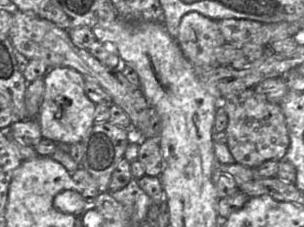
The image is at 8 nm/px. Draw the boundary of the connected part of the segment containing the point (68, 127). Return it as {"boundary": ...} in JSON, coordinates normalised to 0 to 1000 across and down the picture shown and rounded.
{"boundary":[[[230,295],[161,300],[145,335],[145,361],[141,436],[115,515],[135,559],[141,608],[220,634],[270,626],[313,546],[316,463],[276,405],[273,330]]]}

